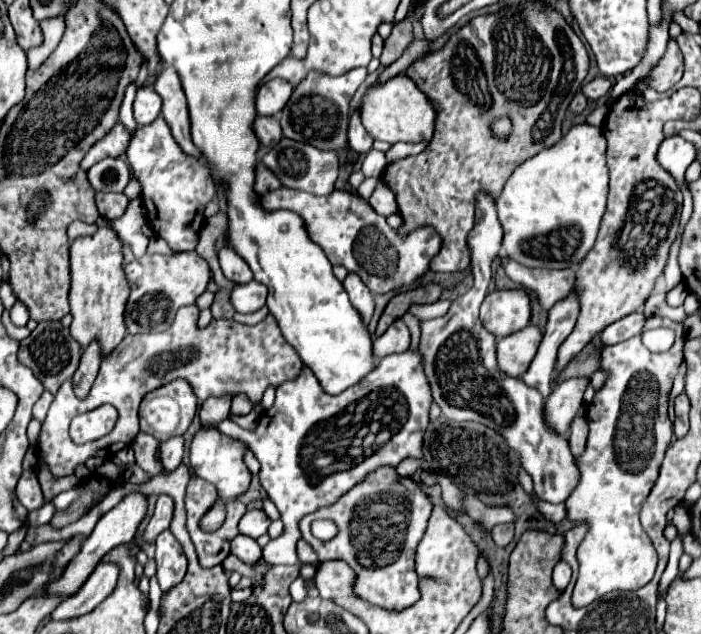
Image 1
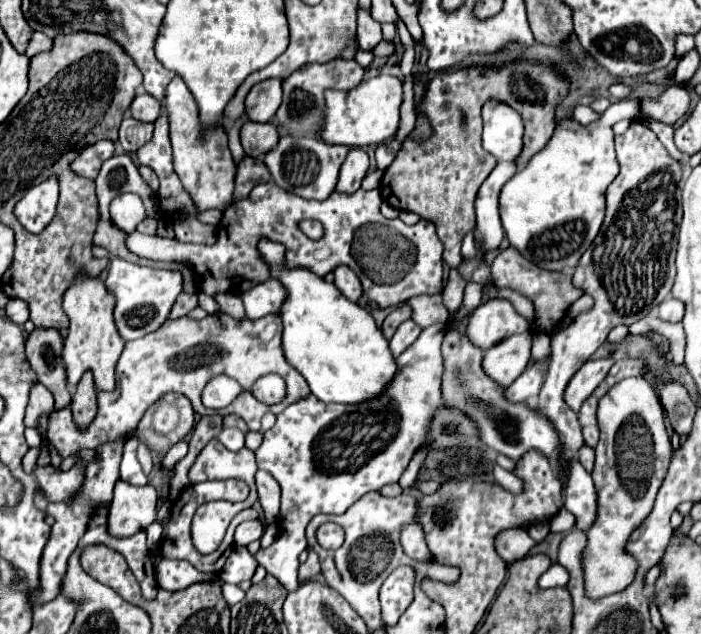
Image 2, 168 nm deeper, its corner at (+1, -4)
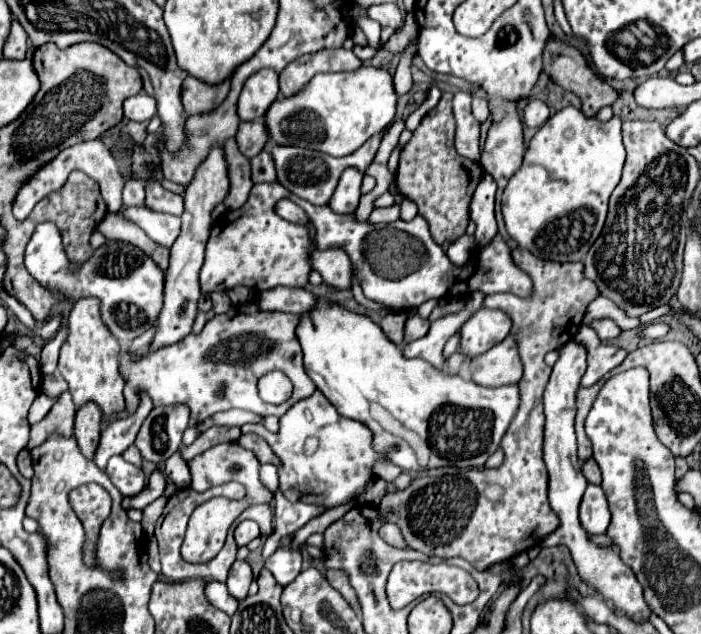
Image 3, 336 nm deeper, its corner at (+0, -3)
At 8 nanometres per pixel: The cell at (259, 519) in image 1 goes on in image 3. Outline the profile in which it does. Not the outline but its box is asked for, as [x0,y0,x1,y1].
[234,520,260,546]

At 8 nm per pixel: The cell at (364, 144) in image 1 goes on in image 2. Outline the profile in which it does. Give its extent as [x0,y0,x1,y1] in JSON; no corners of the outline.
[337,147,369,193]

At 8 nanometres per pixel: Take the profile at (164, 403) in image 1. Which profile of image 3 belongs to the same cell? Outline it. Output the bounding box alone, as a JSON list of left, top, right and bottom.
[134,404,190,464]

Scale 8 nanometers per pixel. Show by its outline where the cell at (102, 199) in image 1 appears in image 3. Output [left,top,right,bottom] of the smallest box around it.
[122,180,144,208]

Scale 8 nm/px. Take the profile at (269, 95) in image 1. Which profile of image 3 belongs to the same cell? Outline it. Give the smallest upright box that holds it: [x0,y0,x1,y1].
[238,68,278,120]

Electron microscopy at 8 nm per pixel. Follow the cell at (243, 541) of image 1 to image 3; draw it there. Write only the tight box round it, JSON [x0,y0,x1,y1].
[226,560,252,600]

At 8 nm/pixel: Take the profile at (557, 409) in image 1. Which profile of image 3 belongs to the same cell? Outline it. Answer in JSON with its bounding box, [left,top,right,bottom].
[574,326,626,386]

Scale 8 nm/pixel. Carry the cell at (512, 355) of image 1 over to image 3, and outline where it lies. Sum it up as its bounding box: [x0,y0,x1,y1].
[470,336,522,386]

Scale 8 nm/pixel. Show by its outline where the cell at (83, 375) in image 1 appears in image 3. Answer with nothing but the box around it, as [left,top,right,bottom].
[74,402,102,458]

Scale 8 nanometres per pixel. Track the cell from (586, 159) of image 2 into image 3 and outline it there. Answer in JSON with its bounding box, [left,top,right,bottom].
[502,106,626,262]

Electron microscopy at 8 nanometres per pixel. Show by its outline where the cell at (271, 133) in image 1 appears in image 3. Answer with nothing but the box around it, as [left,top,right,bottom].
[236,120,270,158]

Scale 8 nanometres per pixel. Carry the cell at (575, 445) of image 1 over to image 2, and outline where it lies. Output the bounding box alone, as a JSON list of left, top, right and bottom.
[579,445,595,473]

